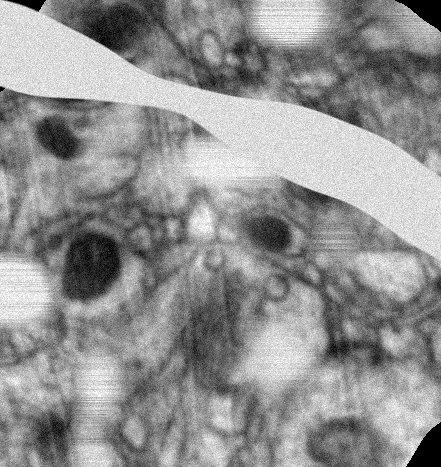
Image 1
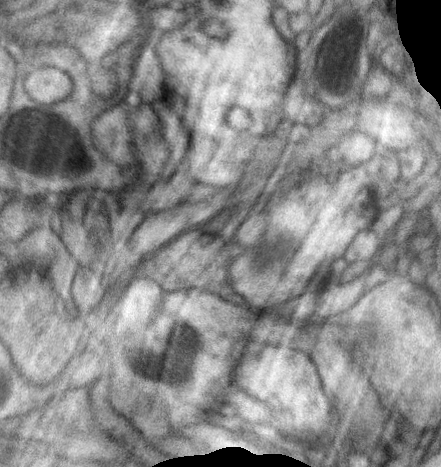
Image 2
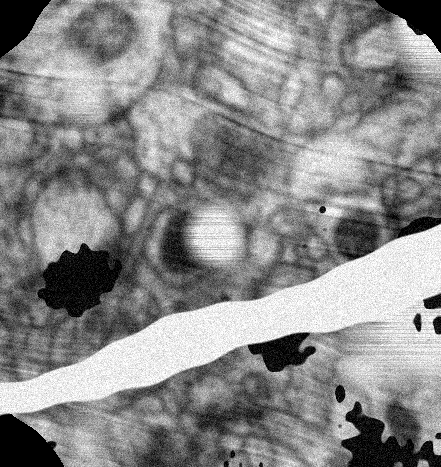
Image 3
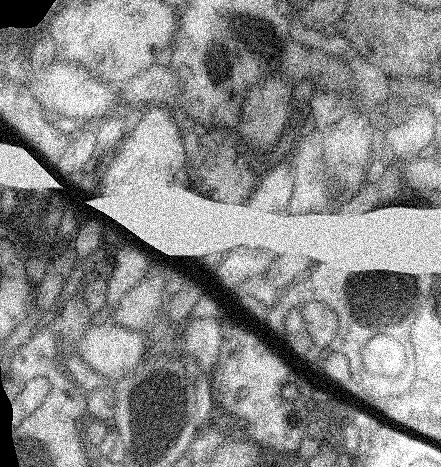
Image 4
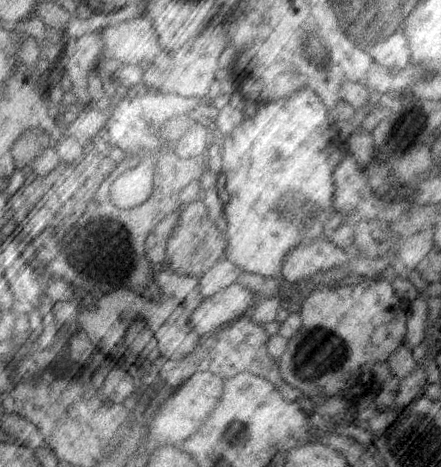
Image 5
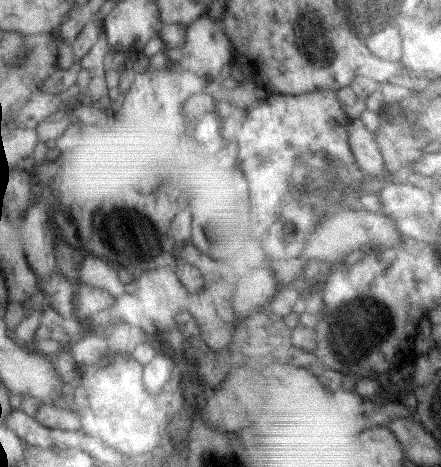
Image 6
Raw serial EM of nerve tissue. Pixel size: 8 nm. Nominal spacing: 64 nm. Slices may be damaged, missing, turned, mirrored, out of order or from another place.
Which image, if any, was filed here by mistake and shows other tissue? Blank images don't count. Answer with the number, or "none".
none

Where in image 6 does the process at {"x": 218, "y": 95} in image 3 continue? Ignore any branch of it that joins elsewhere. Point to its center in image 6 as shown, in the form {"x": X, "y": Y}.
{"x": 366, "y": 149}

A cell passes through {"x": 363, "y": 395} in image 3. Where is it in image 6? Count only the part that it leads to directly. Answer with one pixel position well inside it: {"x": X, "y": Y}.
{"x": 236, "y": 407}

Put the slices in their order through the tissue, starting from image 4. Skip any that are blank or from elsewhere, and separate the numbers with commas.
4, 2, 5, 6, 1, 3

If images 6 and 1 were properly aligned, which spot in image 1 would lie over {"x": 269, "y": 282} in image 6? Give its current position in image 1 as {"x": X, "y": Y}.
{"x": 197, "y": 230}

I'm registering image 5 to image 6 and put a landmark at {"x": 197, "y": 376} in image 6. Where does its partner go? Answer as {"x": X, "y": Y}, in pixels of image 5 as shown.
{"x": 156, "y": 389}

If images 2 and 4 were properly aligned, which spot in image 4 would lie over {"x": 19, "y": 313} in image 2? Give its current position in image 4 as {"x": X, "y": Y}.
{"x": 410, "y": 36}

